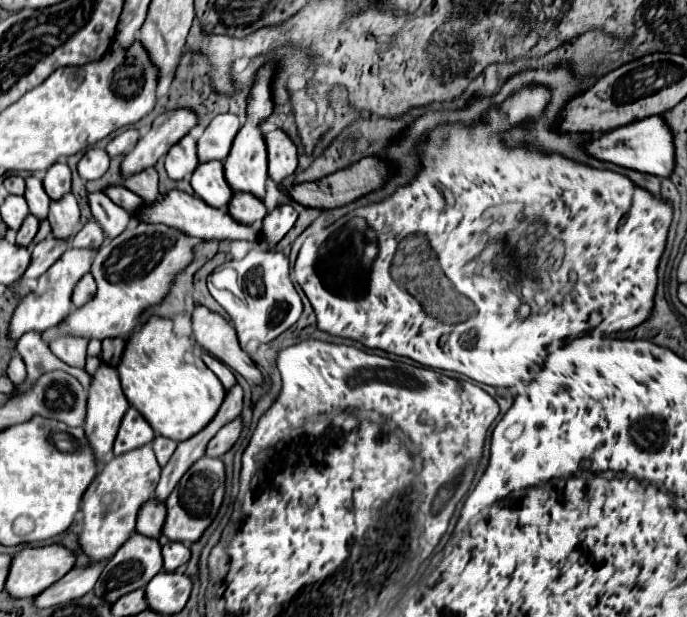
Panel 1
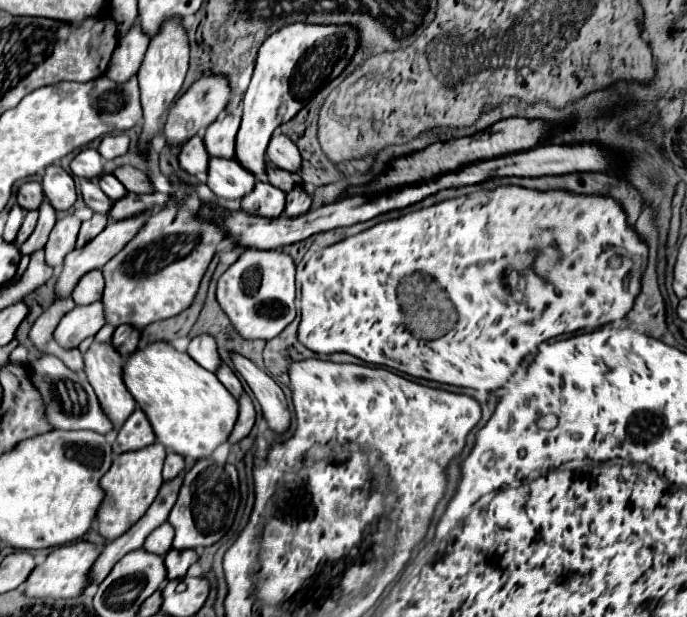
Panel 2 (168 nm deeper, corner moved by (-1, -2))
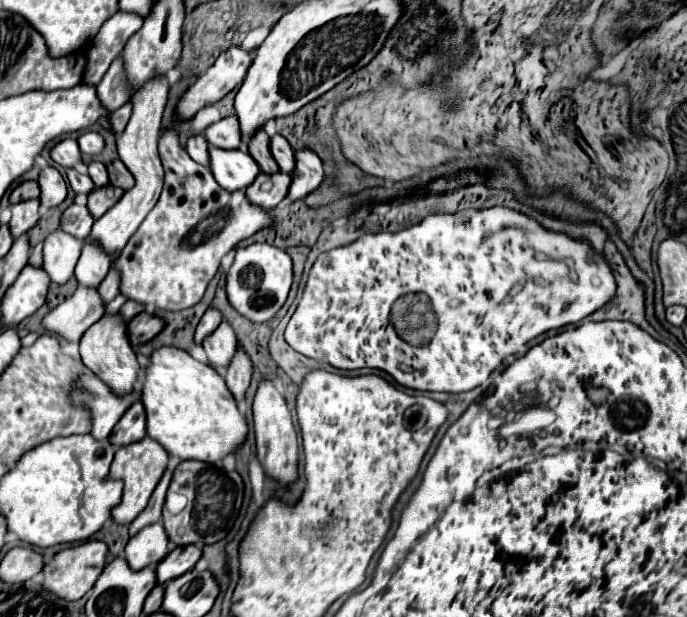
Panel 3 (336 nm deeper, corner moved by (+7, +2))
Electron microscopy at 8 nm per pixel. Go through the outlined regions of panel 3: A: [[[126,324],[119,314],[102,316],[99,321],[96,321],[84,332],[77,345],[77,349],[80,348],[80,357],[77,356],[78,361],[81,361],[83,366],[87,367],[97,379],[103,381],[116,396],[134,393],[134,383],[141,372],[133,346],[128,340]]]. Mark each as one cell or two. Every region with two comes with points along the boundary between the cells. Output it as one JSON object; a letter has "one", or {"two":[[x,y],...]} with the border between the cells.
{"A":"one"}

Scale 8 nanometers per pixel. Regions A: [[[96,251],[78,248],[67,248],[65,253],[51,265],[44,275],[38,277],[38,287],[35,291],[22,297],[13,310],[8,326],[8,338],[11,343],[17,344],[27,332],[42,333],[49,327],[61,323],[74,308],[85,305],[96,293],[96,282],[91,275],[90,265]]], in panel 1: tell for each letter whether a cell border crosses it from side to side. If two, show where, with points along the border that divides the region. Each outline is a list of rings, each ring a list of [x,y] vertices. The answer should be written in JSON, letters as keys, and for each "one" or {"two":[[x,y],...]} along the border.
{"A":{"two":[[88,272],[72,288],[71,301],[74,307]]}}

